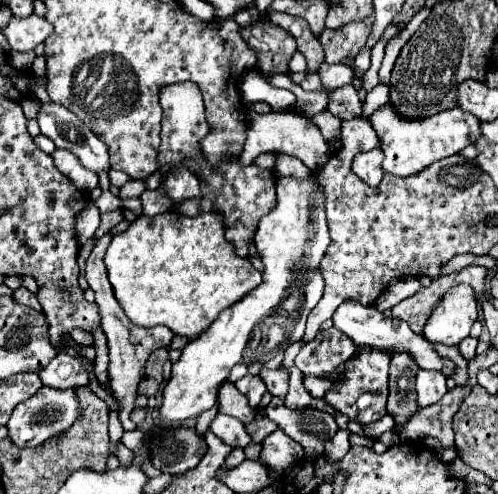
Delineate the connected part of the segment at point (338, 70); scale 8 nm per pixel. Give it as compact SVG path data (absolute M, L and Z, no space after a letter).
M323 63L317 73L319 73L319 77L321 77L321 81L323 81L327 91L333 91L339 85L347 85L347 83L353 81L353 71L349 71L347 65L329 65L329 63Z

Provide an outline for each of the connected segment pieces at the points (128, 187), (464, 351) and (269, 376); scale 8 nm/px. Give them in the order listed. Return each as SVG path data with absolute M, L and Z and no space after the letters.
M127 181L123 187L121 187L121 193L119 193L119 199L129 199L129 197L139 197L141 193L145 191L145 183L143 181Z
M465 337L461 343L459 343L459 351L465 359L471 359L475 357L475 347L477 347L477 339L475 337Z
M283 367L273 369L273 371L271 369L261 369L259 375L263 377L263 381L265 381L265 385L267 385L271 395L277 395L277 397L285 397L287 395L289 375L287 375L287 371Z

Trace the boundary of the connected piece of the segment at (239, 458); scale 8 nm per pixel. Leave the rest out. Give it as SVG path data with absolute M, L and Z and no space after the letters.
M235 447L223 464L222 469L235 467L235 465L239 465L243 460L245 460L244 450L240 447Z

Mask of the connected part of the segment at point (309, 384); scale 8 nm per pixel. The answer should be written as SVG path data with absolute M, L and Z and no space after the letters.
M305 376L303 379L306 390L313 397L323 398L325 392L334 386L335 381L331 379L321 379L313 376Z

